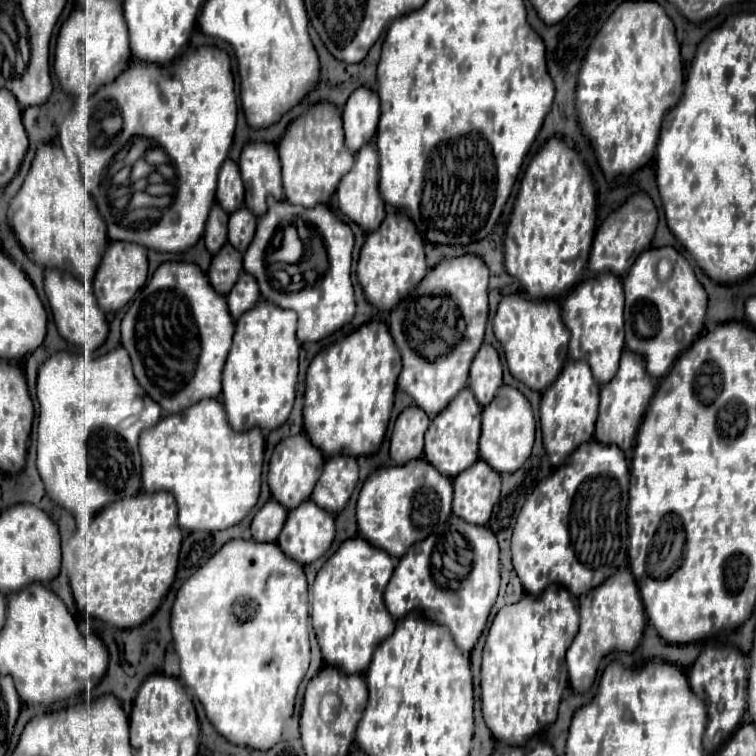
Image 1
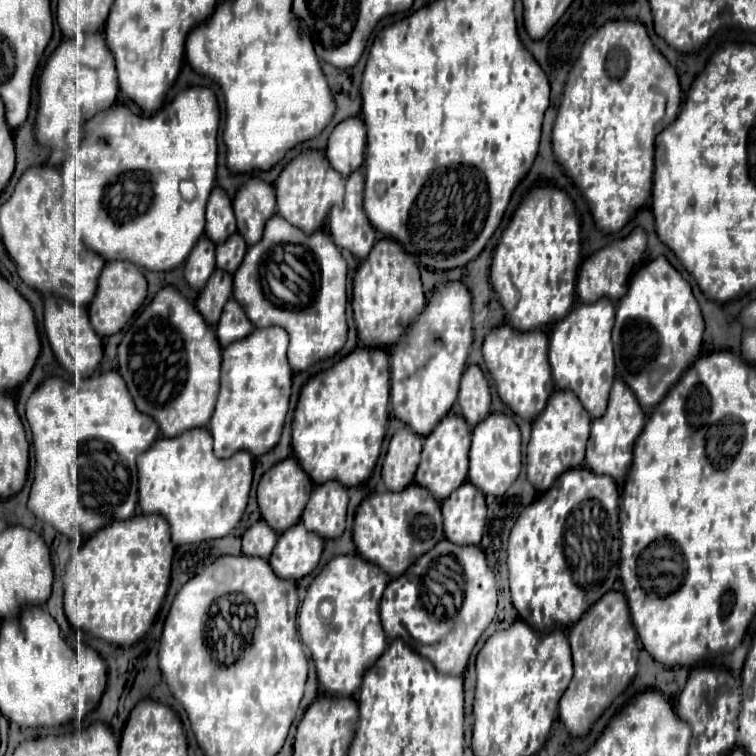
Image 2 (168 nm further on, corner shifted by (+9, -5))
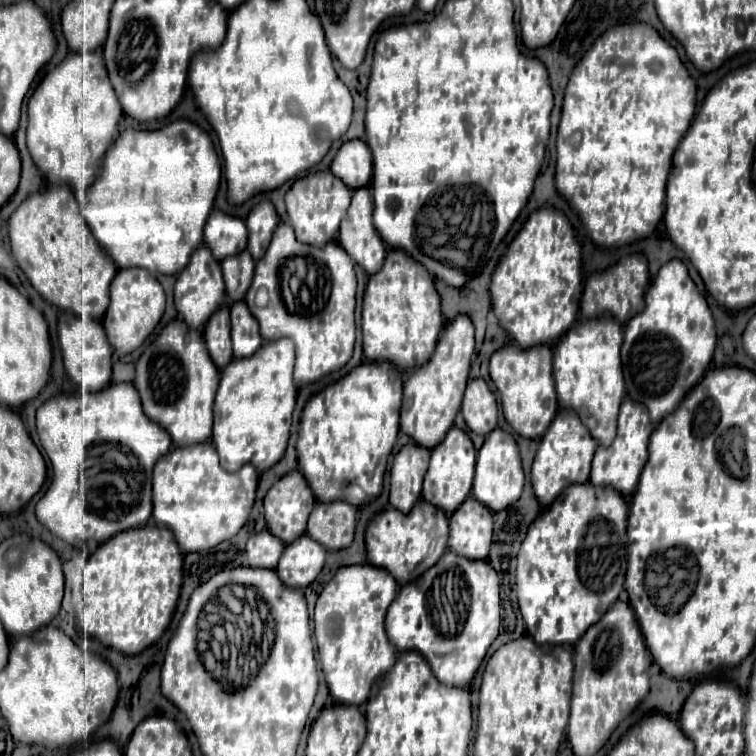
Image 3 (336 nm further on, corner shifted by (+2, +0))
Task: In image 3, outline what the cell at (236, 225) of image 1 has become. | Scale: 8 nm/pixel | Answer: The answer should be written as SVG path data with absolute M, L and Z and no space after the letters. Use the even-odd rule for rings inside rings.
M241 251L239 255L231 255L231 257L223 259L221 269L223 269L223 279L227 285L229 299L233 303L241 301L251 285L251 277L253 277L253 269L255 269L255 261L253 261L251 253Z

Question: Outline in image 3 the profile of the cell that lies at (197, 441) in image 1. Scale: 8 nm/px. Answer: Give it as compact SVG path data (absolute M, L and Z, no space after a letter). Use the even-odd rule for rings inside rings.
M211 441L187 445L187 447L173 447L167 455L159 457L159 463L155 463L153 471L153 521L157 525L167 525L183 553L189 551L207 551L215 545L219 545L225 539L231 539L239 533L239 529L249 519L253 501L255 501L255 489L257 489L257 471L247 463L247 467L241 467L237 473L229 473L221 469L219 455L215 455L215 447Z

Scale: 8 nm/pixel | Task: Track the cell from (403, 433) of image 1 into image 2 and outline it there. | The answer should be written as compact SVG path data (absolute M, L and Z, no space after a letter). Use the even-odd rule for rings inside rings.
M402 428L392 436L388 444L388 454L382 464L382 480L386 490L400 492L406 486L414 484L422 444L424 438L416 436L410 428Z

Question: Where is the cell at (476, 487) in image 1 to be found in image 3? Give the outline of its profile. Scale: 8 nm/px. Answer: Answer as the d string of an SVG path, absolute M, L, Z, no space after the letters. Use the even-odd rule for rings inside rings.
M469 495L449 515L449 549L467 559L487 559L493 537L493 511Z

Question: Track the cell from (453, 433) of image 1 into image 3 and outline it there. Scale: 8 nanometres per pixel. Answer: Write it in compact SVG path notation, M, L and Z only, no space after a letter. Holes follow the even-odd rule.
M453 425L445 435L445 439L431 449L429 471L423 481L423 499L437 505L445 513L453 513L471 495L475 457L477 457L477 449L473 447L469 435Z

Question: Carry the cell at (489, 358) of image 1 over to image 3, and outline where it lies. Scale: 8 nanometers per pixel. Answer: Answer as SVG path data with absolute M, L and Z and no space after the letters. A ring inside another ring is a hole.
M477 377L467 383L461 413L471 431L477 435L487 435L497 427L497 399L491 393L485 379Z

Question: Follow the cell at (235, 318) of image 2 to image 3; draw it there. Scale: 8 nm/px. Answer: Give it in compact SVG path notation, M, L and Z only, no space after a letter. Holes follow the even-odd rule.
M245 301L231 305L231 339L235 357L253 355L263 343L263 337L259 335L259 323L255 323L255 317Z

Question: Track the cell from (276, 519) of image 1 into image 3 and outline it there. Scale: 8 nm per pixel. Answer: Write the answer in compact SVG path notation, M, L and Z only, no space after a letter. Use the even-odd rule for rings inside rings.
M263 529L261 533L249 537L247 541L247 559L251 567L269 567L275 569L277 561L283 553L283 541L275 539L271 531Z

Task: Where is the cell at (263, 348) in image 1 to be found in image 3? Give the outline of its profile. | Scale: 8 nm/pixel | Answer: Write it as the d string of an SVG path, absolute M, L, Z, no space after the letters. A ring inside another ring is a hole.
M277 339L275 343L263 343L255 355L231 359L223 367L213 407L213 445L221 457L223 469L237 471L245 463L251 463L263 473L283 457L297 397L297 387L291 379L293 363L295 345L291 339Z

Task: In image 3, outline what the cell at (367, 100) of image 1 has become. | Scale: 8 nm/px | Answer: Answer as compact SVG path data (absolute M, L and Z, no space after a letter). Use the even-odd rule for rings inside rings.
M351 139L347 143L343 143L339 149L337 149L337 159L333 157L333 163L331 163L331 173L335 173L339 179L345 181L345 185L357 189L357 187L363 187L363 185L369 185L371 181L371 151L367 147L367 143L363 139Z

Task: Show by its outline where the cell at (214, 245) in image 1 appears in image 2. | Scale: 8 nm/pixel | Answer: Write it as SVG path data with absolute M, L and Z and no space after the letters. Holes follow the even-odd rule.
M202 236L196 246L192 248L190 256L188 256L188 262L184 266L184 280L188 284L190 290L194 292L200 292L208 278L212 276L212 272L216 270L216 260L214 260L214 244Z

